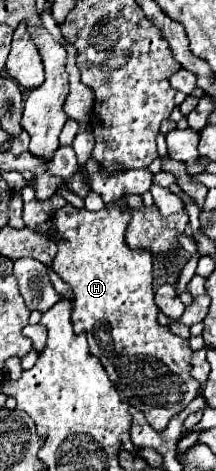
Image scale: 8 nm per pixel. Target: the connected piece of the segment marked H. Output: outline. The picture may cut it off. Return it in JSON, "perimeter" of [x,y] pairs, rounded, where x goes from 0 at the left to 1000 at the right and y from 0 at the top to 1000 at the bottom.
{"perimeter":[[[569,423],[505,427],[458,448],[356,444],[329,431],[245,448],[227,490],[273,533],[236,567],[347,626],[338,703],[394,703],[421,749],[458,758],[551,843],[662,873],[699,907],[745,915],[810,877],[921,839],[921,822],[875,796],[894,758],[875,724],[801,711],[782,694],[745,694],[727,682],[699,537],[606,529],[579,516],[597,465],[606,452]]]}

